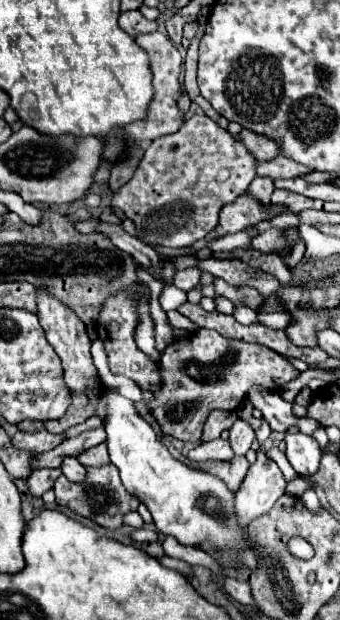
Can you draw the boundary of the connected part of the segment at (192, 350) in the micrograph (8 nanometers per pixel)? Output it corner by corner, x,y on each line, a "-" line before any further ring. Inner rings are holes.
198,330
188,338
174,340
160,358
164,388
160,396
148,400
164,434
184,442
200,442
204,422
214,408
236,410
252,384
268,390
280,390
286,382
298,378
300,370
292,362
262,344
230,340
214,330

